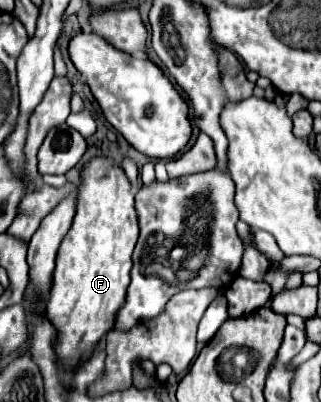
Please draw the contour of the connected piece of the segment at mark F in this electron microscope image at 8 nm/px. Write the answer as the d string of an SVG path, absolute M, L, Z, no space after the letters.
M105 155L89 159L81 169L81 185L77 187L77 211L73 225L65 239L61 241L57 253L57 267L53 273L53 287L47 301L49 321L59 331L59 357L65 369L73 367L83 355L87 355L95 343L113 327L113 317L119 307L125 303L125 291L129 285L131 271L131 253L139 237L137 213L133 207L133 185L127 179L125 171Z

